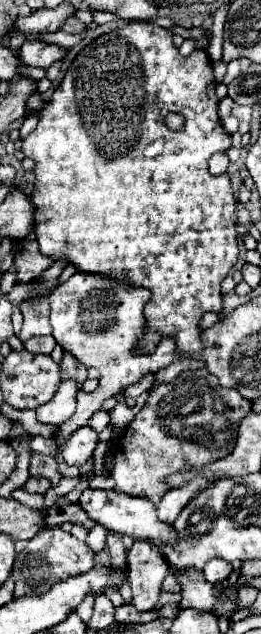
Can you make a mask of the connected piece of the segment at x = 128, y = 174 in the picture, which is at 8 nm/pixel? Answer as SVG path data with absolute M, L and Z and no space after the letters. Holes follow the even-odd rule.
M126 23L124 27L106 33L98 39L94 39L90 45L86 45L80 55L72 61L64 81L60 87L52 93L52 99L46 103L46 107L40 111L40 123L38 127L22 141L22 153L36 161L34 173L36 173L36 187L34 195L30 197L34 205L34 231L36 241L40 245L40 253L58 261L64 259L70 265L76 267L80 273L96 273L112 279L126 279L128 287L144 287L152 291L150 301L144 307L144 337L138 341L136 351L148 353L158 347L162 337L174 337L176 339L176 351L182 357L190 359L204 359L202 355L202 341L200 341L200 319L204 313L220 313L222 311L222 291L220 283L230 273L230 269L238 263L238 233L236 233L236 209L238 199L232 193L230 175L210 175L208 173L208 159L218 151L228 151L232 147L232 137L226 133L226 129L220 123L218 115L218 95L216 95L216 83L212 75L212 63L204 51L192 51L192 55L182 57L178 53L178 47L172 43L172 33L168 29L162 29L158 25L146 25L146 23ZM168 113L180 113L184 117L184 127L180 131L172 131L166 127L164 117Z

